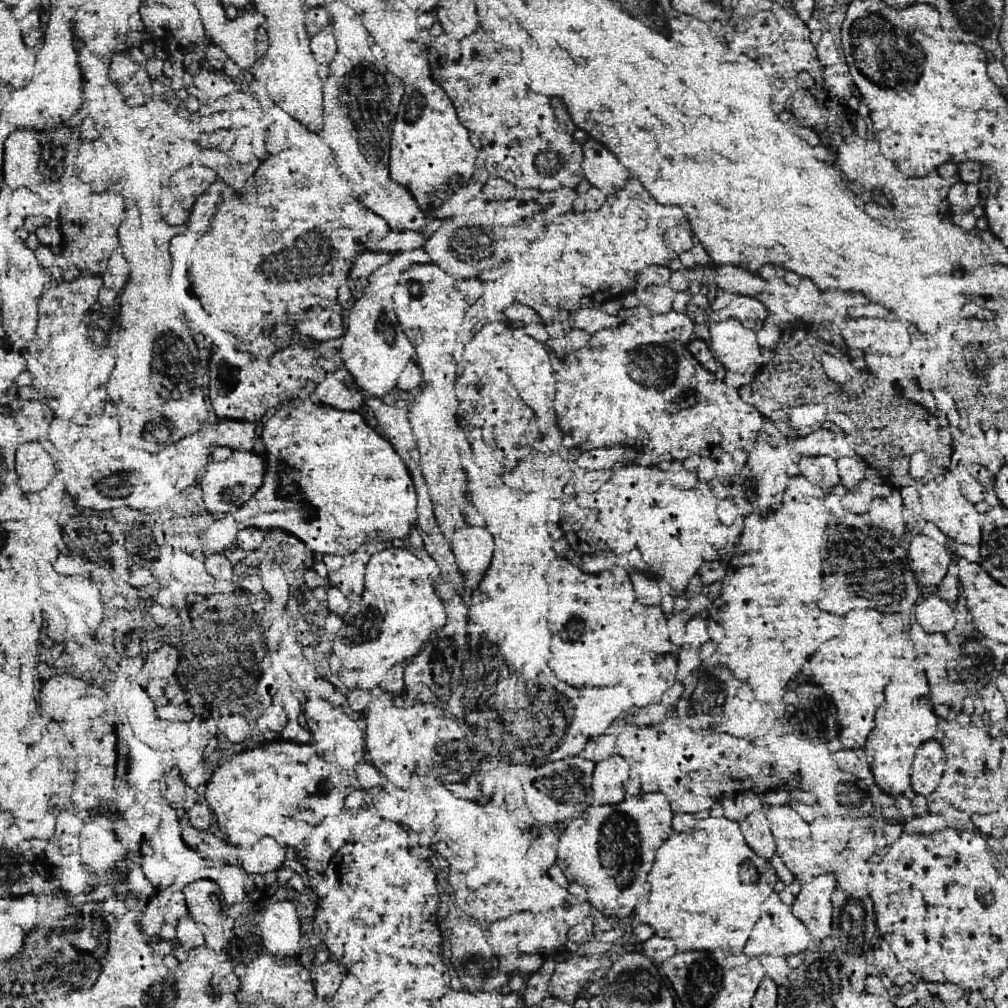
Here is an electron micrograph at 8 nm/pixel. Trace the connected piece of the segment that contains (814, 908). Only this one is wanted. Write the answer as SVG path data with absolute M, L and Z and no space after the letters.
M835 872L819 874L805 882L793 904L793 914L807 926L813 940L823 940L831 930L831 892Z

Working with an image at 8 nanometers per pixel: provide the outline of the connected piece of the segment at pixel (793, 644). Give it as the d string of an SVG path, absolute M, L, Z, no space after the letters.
M799 474L789 480L783 494L783 504L779 504L775 512L767 512L767 516L745 516L745 530L735 552L735 566L729 568L721 594L713 598L707 608L705 624L711 642L717 644L717 652L711 656L711 660L727 666L737 680L749 684L753 696L761 702L773 704L783 686L803 668L813 652L827 640L841 634L841 618L817 608L817 598L823 588L823 574L819 568L821 536L829 522L823 500L829 492L829 488L819 488Z

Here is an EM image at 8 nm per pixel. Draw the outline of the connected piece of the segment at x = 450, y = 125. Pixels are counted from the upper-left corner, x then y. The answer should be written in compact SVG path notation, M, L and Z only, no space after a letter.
M419 78L405 88L401 100L401 116L393 128L391 178L407 190L423 194L421 210L433 220L447 222L455 218L455 188L471 182L477 170L477 150L471 144L467 128L457 120L455 106L449 96L429 78Z

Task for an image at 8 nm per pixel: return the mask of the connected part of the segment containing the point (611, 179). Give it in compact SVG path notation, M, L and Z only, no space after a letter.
M593 138L585 140L583 154L587 154L589 162L585 176L589 184L599 188L603 194L613 194L627 184L625 166L621 164L619 156L615 156L615 152L611 152L603 142Z

